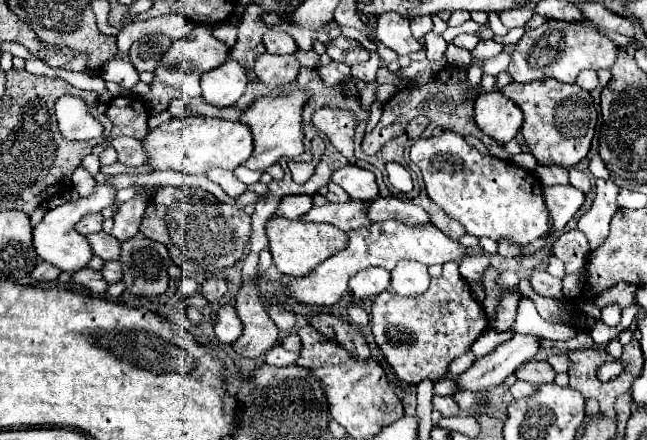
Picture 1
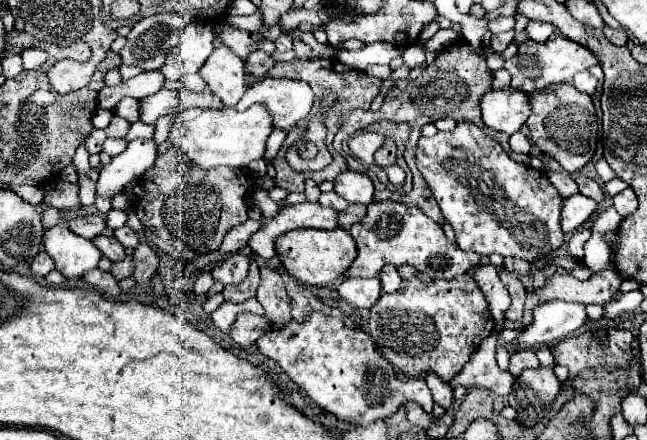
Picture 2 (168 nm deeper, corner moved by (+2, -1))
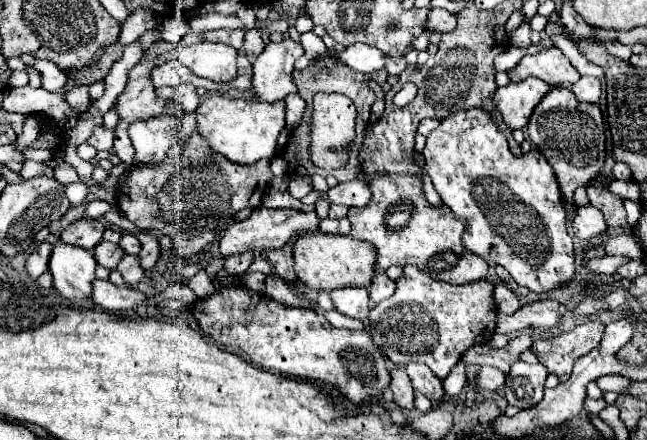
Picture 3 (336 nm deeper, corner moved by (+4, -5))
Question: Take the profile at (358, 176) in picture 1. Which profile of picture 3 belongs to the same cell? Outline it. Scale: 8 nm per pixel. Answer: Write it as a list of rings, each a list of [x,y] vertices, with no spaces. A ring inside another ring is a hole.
[[[354,178],[350,182],[340,182],[338,186],[328,190],[328,200],[332,204],[344,204],[344,206],[366,206],[372,198],[368,184],[364,178]]]

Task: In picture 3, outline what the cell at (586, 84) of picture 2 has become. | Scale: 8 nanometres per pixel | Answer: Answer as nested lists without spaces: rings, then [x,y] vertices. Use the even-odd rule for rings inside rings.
[[[582,76],[576,84],[572,84],[572,92],[580,102],[598,102],[602,94],[602,84],[598,78],[586,78]]]

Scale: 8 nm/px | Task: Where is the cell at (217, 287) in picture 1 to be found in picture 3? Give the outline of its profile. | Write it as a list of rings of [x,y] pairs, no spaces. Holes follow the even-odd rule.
[[[244,252],[244,254],[236,254],[236,256],[228,256],[224,260],[224,272],[232,274],[232,276],[240,276],[248,270],[248,266],[252,264],[254,256],[252,252]]]

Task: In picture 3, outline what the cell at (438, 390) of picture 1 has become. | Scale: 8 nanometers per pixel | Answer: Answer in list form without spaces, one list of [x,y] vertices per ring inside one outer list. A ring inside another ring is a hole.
[[[482,366],[476,374],[476,388],[488,390],[488,392],[498,392],[506,382],[506,376],[498,368]]]

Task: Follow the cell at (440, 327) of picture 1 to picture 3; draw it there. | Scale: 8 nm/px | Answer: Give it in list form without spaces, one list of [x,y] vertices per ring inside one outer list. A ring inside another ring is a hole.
[[[404,266],[402,278],[396,280],[394,296],[374,306],[368,320],[374,344],[394,366],[422,362],[444,380],[460,362],[464,350],[474,344],[486,344],[492,338],[496,328],[494,284],[476,280],[452,286],[430,278],[416,266]]]

